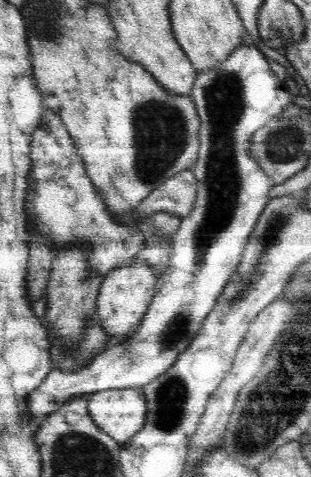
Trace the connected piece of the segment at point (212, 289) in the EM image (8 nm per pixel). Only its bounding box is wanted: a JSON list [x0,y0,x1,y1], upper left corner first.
[29,39,294,423]

